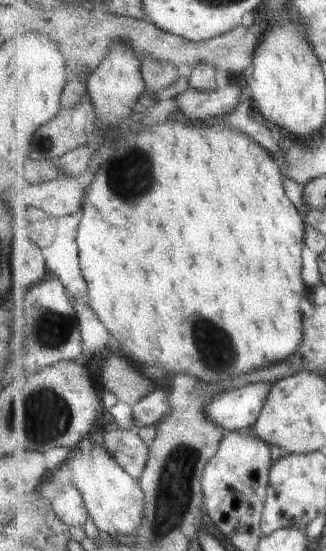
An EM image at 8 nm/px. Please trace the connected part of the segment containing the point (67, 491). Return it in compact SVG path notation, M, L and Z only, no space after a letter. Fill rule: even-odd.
M76 486L65 487L53 500L52 504L56 514L66 524L84 527L87 520L91 518L84 497Z

